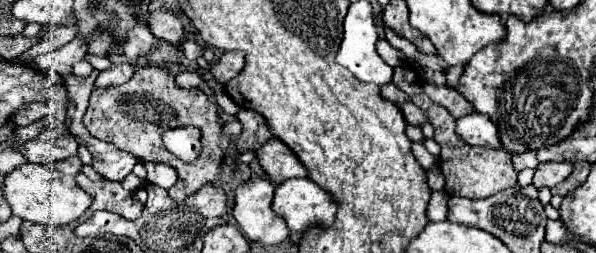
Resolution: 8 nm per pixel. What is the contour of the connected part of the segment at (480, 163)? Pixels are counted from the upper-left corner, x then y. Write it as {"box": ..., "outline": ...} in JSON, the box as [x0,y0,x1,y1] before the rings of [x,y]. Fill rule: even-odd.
{"box":[430,116,518,200],"outline":[[[430,116],[430,124],[434,126],[434,140],[442,148],[440,170],[446,178],[446,192],[450,196],[464,196],[464,198],[480,200],[516,182],[518,170],[514,170],[510,152],[496,150],[496,148],[474,148],[470,144],[462,144],[462,140],[458,140],[454,132],[454,124],[456,124],[454,116]]]}

